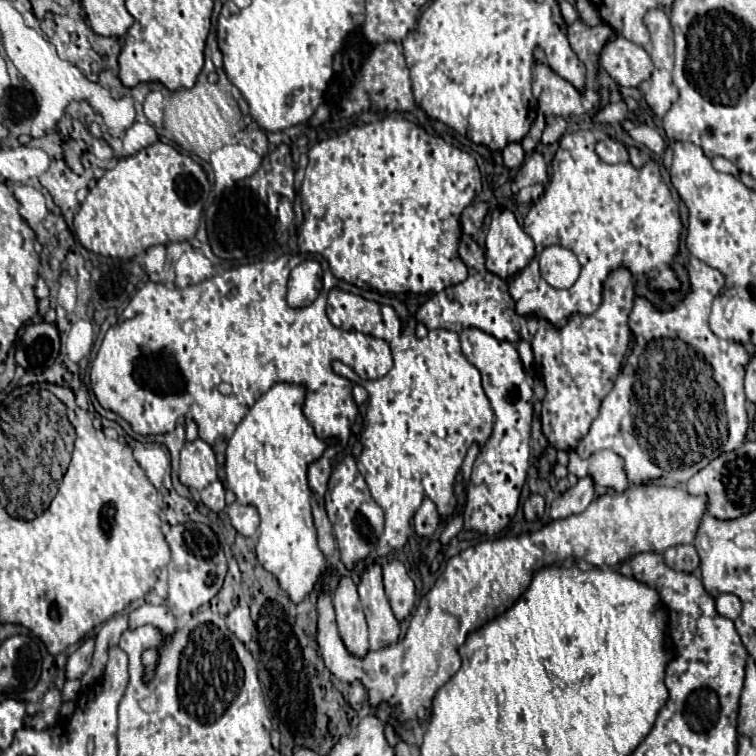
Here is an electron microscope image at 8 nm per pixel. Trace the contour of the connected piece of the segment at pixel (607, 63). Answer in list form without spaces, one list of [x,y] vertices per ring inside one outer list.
[[[621,35],[605,45],[601,65],[621,87],[639,87],[653,73],[647,51]]]

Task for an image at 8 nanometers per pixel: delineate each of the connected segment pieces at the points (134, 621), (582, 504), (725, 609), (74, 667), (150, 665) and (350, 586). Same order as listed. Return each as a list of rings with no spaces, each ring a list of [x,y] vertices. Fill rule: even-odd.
[[[141,605],[135,611],[129,611],[127,617],[129,617],[129,629],[141,627],[141,625],[153,625],[161,629],[161,633],[165,633],[167,637],[177,631],[175,617],[165,605]]]
[[[583,477],[577,481],[577,485],[567,489],[563,495],[559,495],[551,503],[549,517],[555,521],[555,519],[565,519],[565,517],[575,515],[575,513],[583,513],[587,509],[587,505],[593,501],[593,497],[595,497],[593,479]]]
[[[723,593],[717,597],[717,611],[723,615],[723,617],[729,617],[729,619],[737,619],[739,613],[741,613],[741,601],[737,595],[731,595],[731,593]]]
[[[87,639],[81,643],[81,647],[75,653],[69,655],[69,661],[65,667],[65,677],[81,679],[91,665],[91,655],[93,655],[93,639]]]
[[[147,649],[147,651],[143,653],[143,659],[141,659],[141,663],[143,663],[144,671],[143,680],[148,682],[151,677],[153,677],[153,673],[155,673],[155,667],[157,667],[157,649]]]
[[[343,577],[339,581],[339,587],[333,597],[333,607],[335,607],[337,627],[345,649],[355,657],[365,657],[365,653],[369,651],[367,623],[365,623],[363,609],[359,605],[357,587],[351,581],[351,577]]]

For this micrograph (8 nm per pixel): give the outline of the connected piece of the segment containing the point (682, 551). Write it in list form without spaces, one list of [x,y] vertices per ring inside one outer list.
[[[677,545],[667,549],[663,555],[665,555],[665,563],[671,569],[693,573],[699,567],[699,555],[693,545]]]

